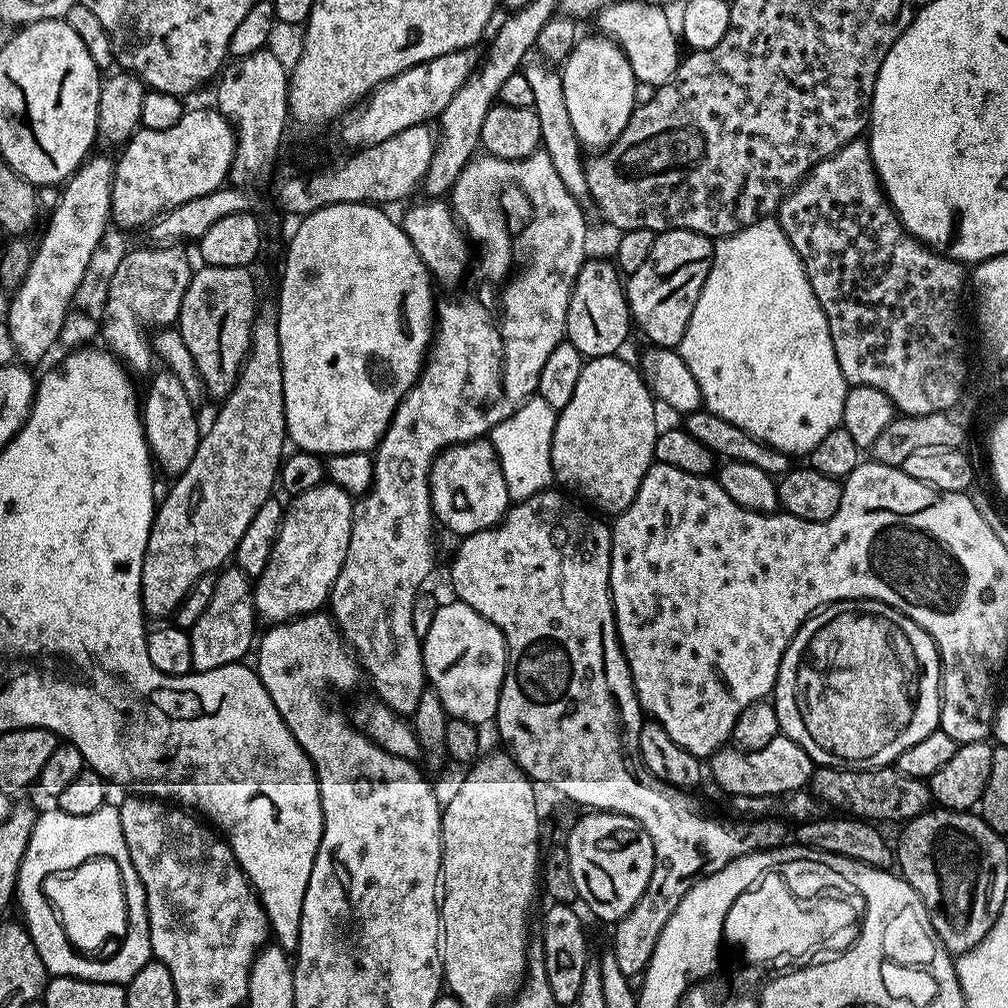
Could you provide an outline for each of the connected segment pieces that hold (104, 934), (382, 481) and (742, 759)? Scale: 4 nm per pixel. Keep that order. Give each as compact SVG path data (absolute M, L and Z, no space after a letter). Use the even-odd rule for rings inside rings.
M105 806L94 810L94 814L66 814L59 810L41 811L37 815L30 832L29 844L18 870L15 903L20 903L22 923L28 929L34 942L34 950L42 958L42 966L46 966L49 977L69 976L79 980L97 980L103 984L127 985L129 980L153 959L150 946L150 930L148 929L148 911L144 887L138 876L132 876L132 936L128 944L124 944L124 932L120 932L120 920L108 920L104 912L108 912L108 904L116 900L116 908L120 904L128 904L128 896L124 896L124 880L120 880L120 868L112 864L112 860L96 860L96 864L88 864L88 868L80 868L84 872L84 880L88 880L88 872L96 876L96 964L80 960L79 955L72 956L70 944L64 944L66 934L56 928L56 920L52 920L52 912L40 896L40 876L48 872L48 868L72 868L76 860L84 860L84 856L96 856L96 852L108 852L108 856L116 856L120 864L128 864L131 860L126 846L126 838L122 834L120 809L116 806ZM100 904L104 904L104 912L100 912Z
M539 150L530 154L529 157L518 161L506 161L500 157L487 154L477 155L469 160L462 174L456 180L455 186L450 193L450 207L453 216L456 217L461 229L466 233L467 239L473 245L480 247L480 257L475 257L474 267L471 269L473 284L461 294L457 300L440 300L434 313L434 335L424 361L424 369L416 380L416 385L400 399L399 406L394 410L392 421L384 436L374 449L372 462L372 484L363 496L359 497L352 505L352 529L350 530L350 546L346 546L346 558L342 562L342 570L332 587L330 597L330 615L336 621L344 643L358 657L358 663L366 673L366 680L372 683L375 699L385 704L390 710L394 710L399 716L411 717L412 711L418 706L418 698L426 690L426 677L424 674L424 649L422 638L414 630L414 618L412 607L416 597L421 595L424 583L432 572L432 524L434 525L434 513L432 510L432 495L428 489L428 474L432 471L432 464L436 457L445 448L451 448L454 444L464 444L467 440L478 440L487 437L498 422L510 418L518 409L528 401L528 397L539 389L542 366L546 366L546 358L550 358L550 352L554 346L562 343L568 327L568 307L572 297L572 288L576 285L578 274L582 270L588 252L588 220L584 217L585 209L562 186L562 178L558 178L558 170L554 170L554 162L550 162L548 155Z
M786 735L775 736L770 743L762 746L762 750L753 752L741 752L735 746L725 746L710 757L710 780L717 784L722 791L728 792L729 797L734 796L785 796L787 792L798 792L809 787L814 765L810 754L798 746Z

